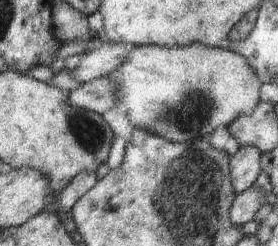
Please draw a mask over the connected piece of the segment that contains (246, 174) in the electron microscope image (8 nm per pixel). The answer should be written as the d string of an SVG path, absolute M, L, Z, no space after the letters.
M245 145L230 157L230 179L235 194L253 186L257 176L261 174L260 153L255 145Z

